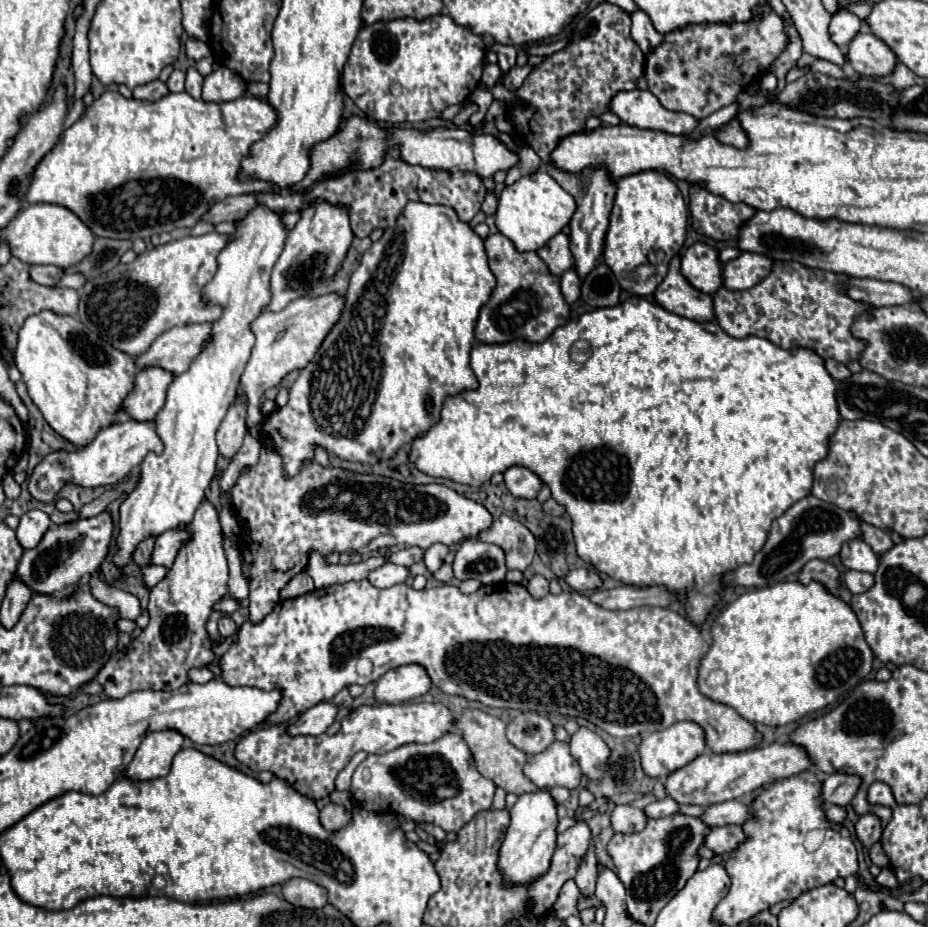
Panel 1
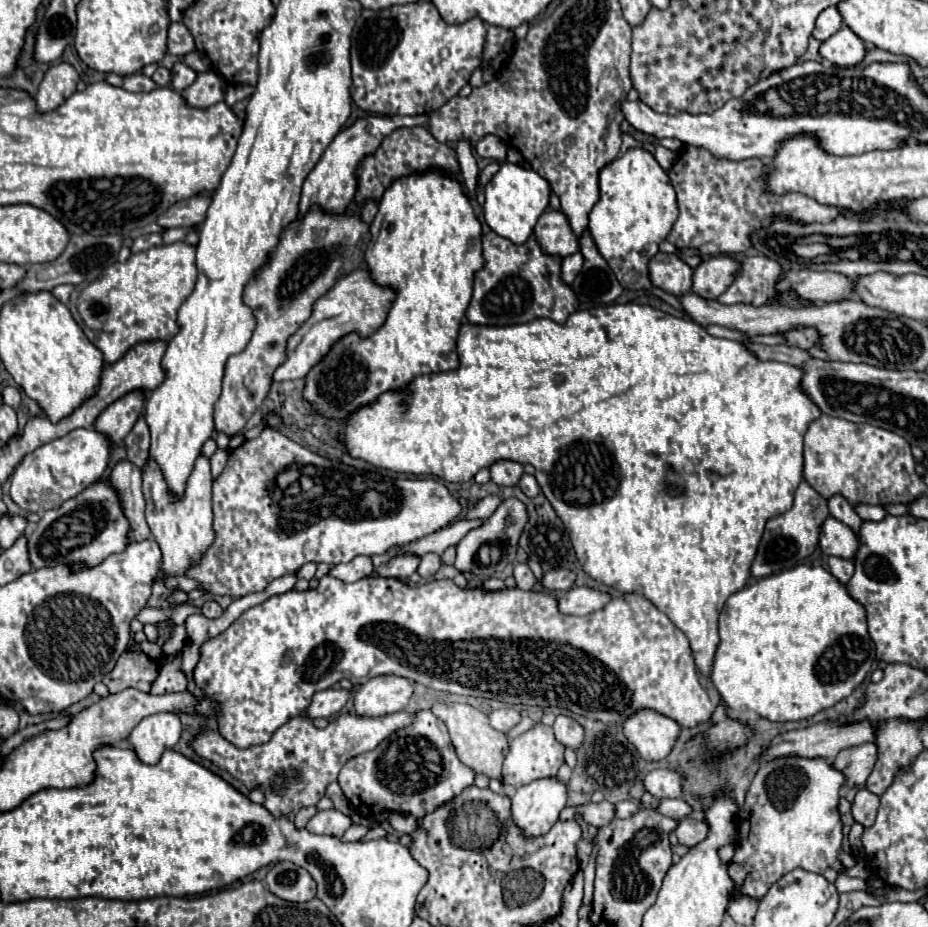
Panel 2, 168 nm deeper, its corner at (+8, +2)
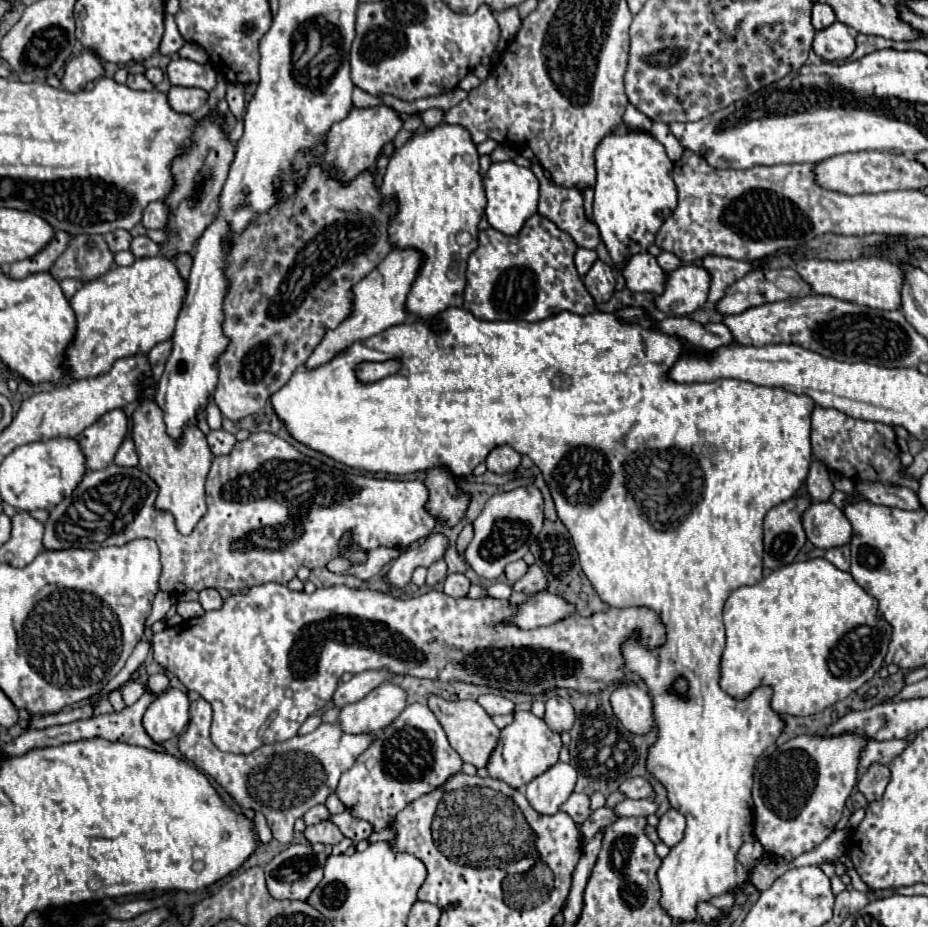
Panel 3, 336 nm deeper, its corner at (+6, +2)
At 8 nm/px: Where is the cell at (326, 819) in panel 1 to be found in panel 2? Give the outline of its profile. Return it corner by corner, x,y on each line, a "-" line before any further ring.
328,809
328,811
318,811
306,825
306,829
310,833
318,833
318,835
344,835
346,829
350,829
352,819
336,809

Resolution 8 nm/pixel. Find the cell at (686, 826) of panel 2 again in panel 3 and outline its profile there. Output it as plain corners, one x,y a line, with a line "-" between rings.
674,809
666,811
666,813
660,817
658,827
656,827
660,841
662,841
664,845
668,845
668,847
674,847
674,845
684,837
684,829
686,829
684,817
682,817
678,811
674,811

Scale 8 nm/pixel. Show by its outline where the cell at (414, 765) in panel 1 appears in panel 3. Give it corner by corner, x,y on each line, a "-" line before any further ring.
412,703
404,707
394,725
390,723
382,729
374,743
340,777
336,795
352,817
368,821
374,831
382,831
408,803
434,791
460,769
462,759
450,747
448,737
434,713
426,705

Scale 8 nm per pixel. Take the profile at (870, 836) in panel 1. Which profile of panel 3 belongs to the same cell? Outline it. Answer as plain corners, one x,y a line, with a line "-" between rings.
872,763
860,777
858,789
866,795
868,801
878,801
884,795
886,783
890,781
890,769
882,763

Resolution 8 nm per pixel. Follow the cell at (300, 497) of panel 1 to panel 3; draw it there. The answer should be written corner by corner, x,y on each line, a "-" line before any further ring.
252,433
248,439
236,441
228,455
212,457
212,467
206,479
208,511
190,535
178,533
174,517
154,507
156,497
158,485
138,467
120,467
112,463
106,469
90,471
82,477
82,483
78,483
74,495
50,511
44,533
44,549
98,549
108,545
126,545
128,541
140,537
154,539
162,551
160,591
180,597
190,589
202,591
206,587
236,593
270,581
286,585
292,577
296,577
300,567
324,567
340,555
338,539
348,529
354,529
354,541
360,549
372,551
380,545
404,549
426,539
436,527
436,519
424,509
428,489
422,481
392,481
344,473
302,455
290,443
272,433

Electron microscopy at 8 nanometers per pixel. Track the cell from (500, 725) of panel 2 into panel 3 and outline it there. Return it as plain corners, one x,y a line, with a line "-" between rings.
480,695
478,703
486,709
488,715
510,715
514,713
514,703
502,695

